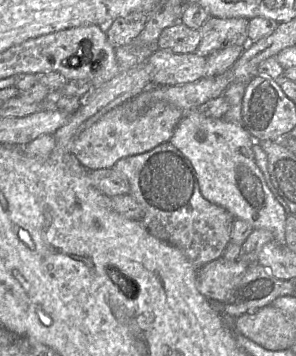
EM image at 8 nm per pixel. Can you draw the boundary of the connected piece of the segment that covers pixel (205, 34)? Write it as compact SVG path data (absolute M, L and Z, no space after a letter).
M209 17L199 29L200 43L195 53L207 58L213 52L230 46L246 47L249 43L248 20Z

